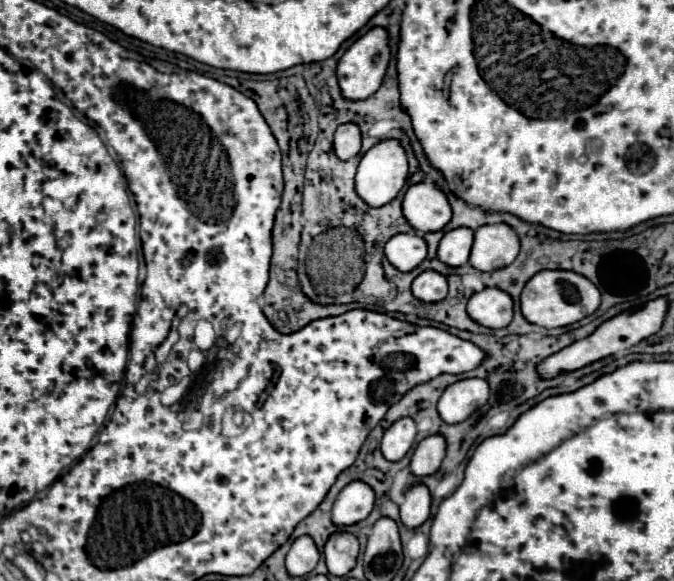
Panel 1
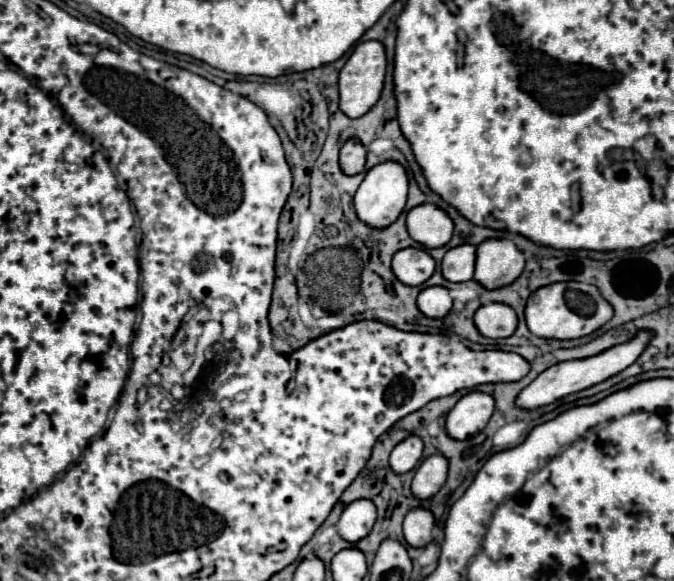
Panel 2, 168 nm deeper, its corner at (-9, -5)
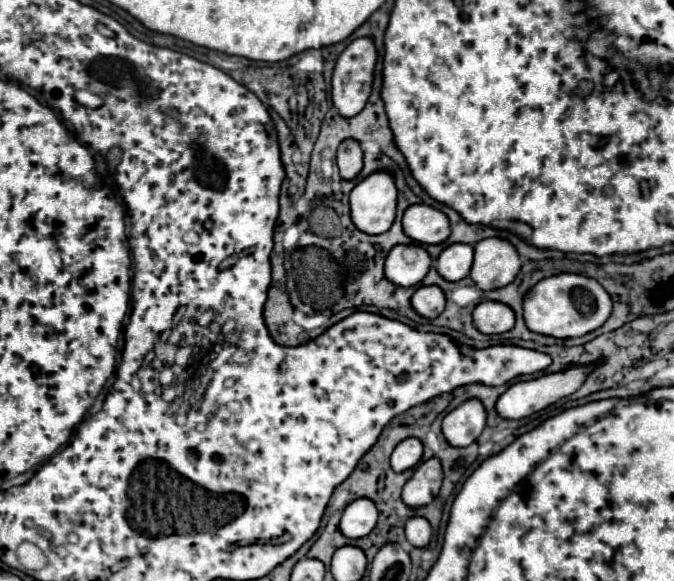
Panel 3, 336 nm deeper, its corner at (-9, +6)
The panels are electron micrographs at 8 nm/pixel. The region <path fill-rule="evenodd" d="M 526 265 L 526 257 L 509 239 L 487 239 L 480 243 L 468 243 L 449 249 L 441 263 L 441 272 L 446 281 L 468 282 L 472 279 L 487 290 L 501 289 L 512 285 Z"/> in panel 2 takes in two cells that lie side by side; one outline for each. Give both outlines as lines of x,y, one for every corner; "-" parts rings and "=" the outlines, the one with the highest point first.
487,239
476,245
473,280
487,290
512,285
526,265
526,257
509,239
=
468,243
449,249
441,263
441,272
446,281
468,282
473,279
476,263
476,245

